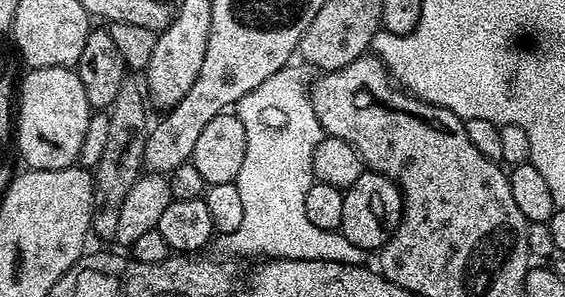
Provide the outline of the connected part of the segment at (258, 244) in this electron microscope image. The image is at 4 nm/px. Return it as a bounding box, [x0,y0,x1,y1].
[218,65,370,266]

